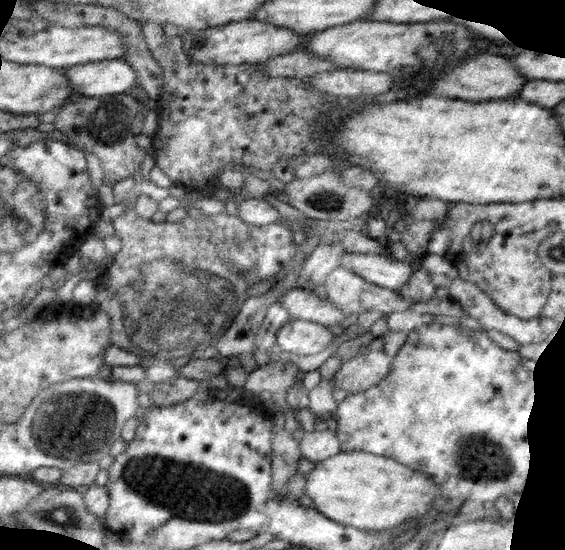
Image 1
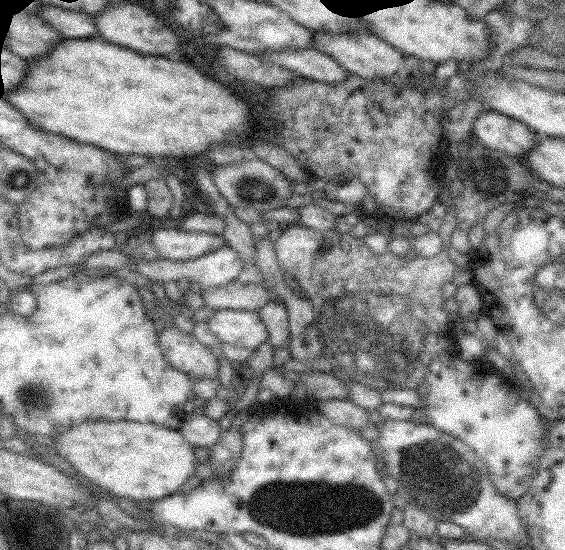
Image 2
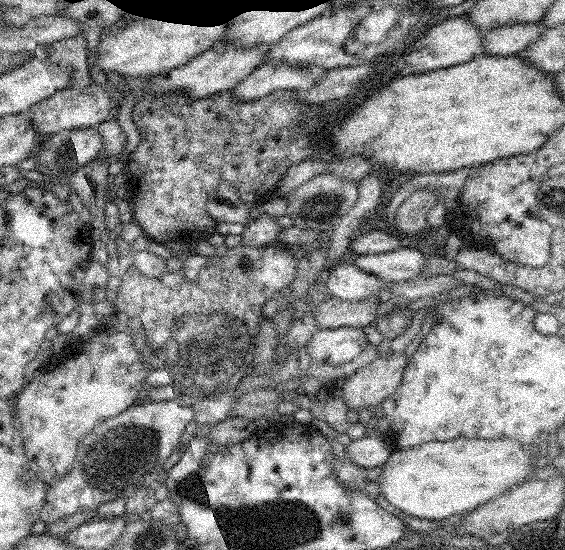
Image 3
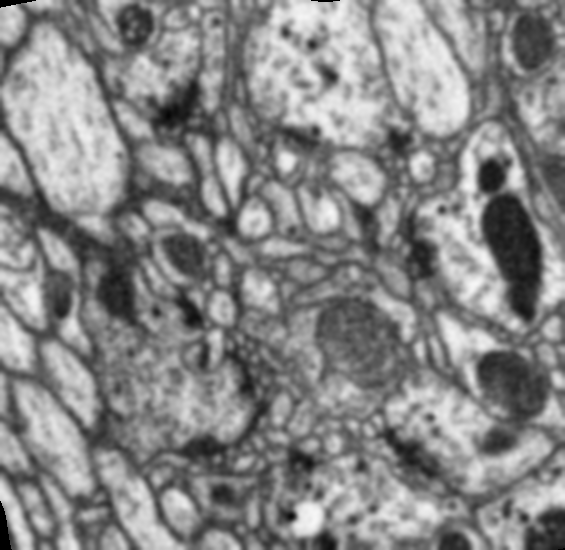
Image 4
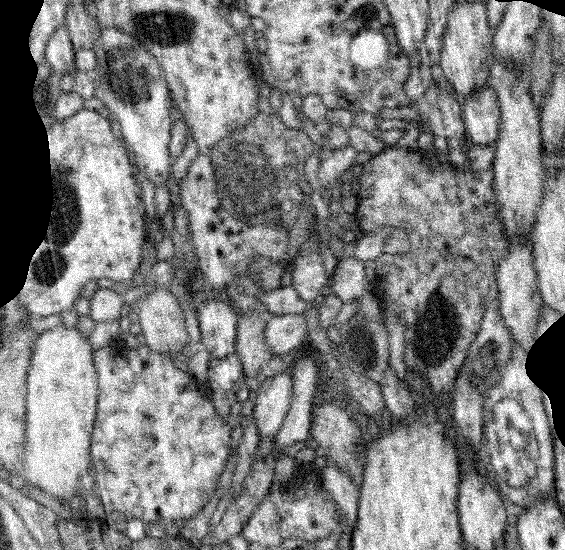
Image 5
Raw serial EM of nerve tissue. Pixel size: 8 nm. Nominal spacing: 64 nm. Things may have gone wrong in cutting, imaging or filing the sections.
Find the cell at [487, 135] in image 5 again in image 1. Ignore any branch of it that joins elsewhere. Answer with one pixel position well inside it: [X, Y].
[116, 77]

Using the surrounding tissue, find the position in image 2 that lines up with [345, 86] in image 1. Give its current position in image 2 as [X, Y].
[274, 76]

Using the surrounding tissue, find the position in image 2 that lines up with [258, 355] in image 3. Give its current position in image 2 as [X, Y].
[312, 336]

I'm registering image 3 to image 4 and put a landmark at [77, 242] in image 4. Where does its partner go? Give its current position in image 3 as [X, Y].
[362, 101]

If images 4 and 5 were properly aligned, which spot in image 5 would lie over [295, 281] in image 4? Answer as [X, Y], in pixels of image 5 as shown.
[272, 264]

